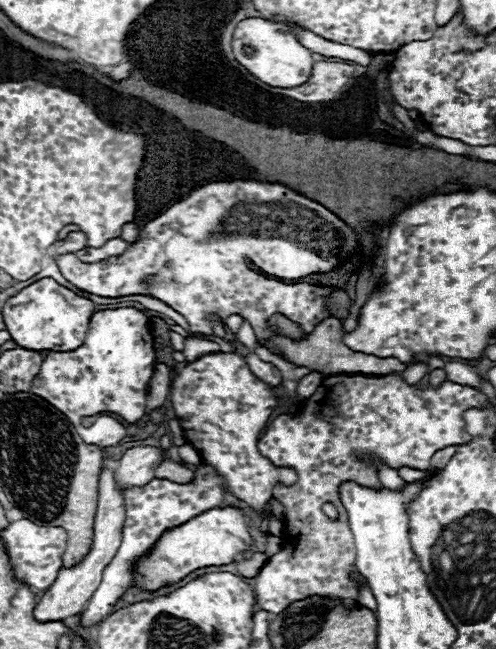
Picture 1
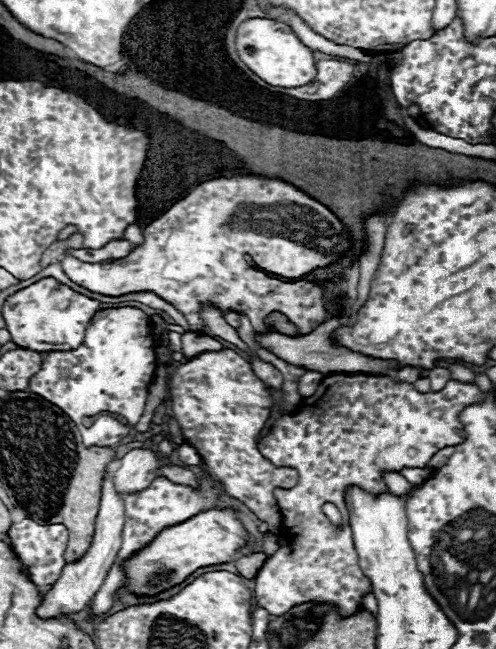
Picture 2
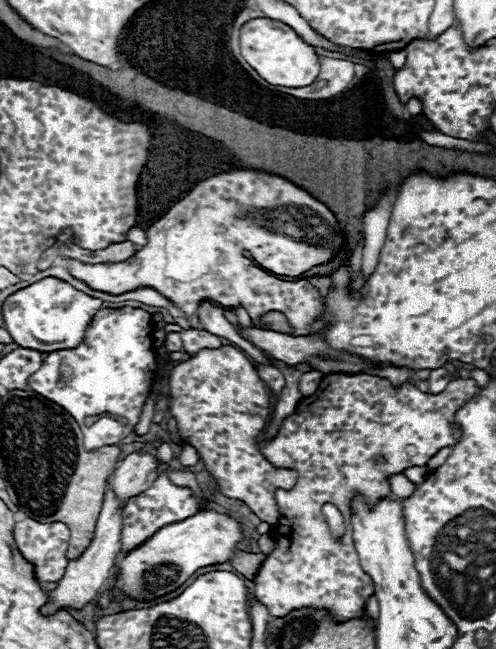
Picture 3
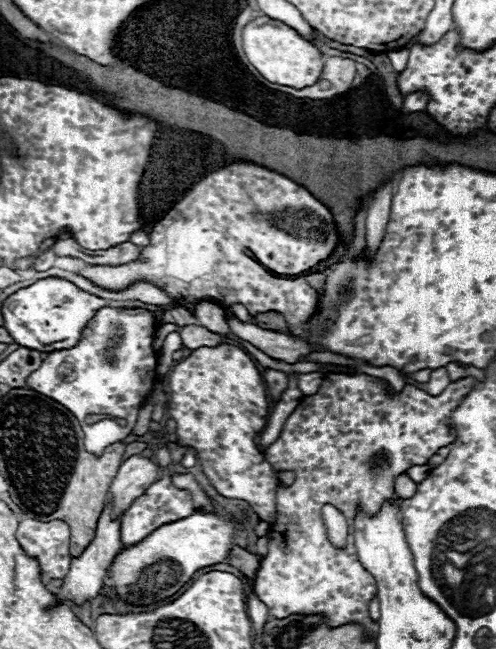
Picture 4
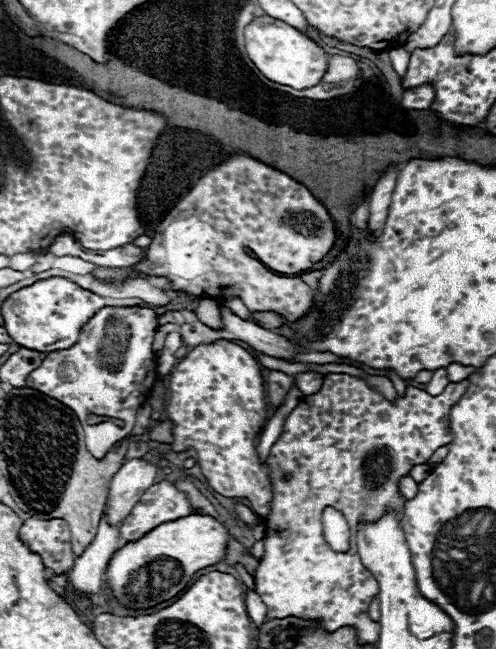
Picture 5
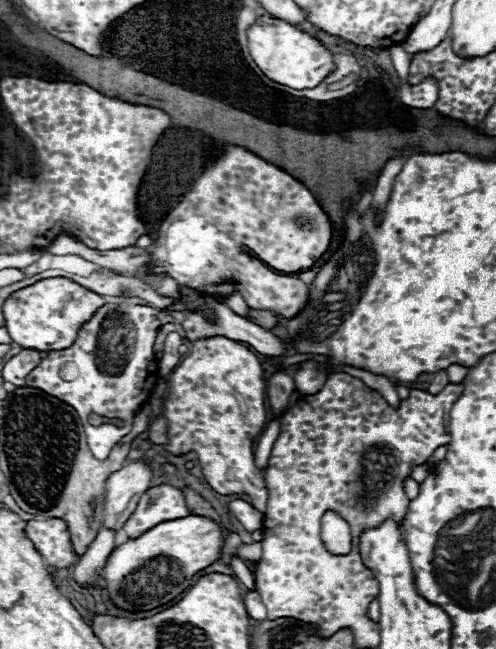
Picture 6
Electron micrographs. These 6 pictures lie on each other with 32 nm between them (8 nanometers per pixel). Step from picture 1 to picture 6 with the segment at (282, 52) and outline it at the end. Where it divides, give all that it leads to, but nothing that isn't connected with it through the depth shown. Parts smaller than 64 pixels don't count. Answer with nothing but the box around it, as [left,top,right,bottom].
[246,16,334,90]

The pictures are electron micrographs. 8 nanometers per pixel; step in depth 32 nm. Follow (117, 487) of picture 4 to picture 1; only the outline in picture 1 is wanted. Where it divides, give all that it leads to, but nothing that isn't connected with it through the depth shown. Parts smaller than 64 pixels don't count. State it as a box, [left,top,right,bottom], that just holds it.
[116,446,166,490]

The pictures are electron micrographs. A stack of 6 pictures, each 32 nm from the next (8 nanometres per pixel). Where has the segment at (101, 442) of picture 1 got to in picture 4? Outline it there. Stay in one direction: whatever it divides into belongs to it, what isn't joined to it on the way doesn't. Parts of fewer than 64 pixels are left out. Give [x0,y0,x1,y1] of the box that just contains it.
[82,420,132,454]

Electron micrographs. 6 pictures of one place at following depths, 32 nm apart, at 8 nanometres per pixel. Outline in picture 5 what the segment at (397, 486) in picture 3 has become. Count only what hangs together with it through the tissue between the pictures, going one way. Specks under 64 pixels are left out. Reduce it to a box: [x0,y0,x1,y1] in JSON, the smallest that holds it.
[398,476,418,498]

